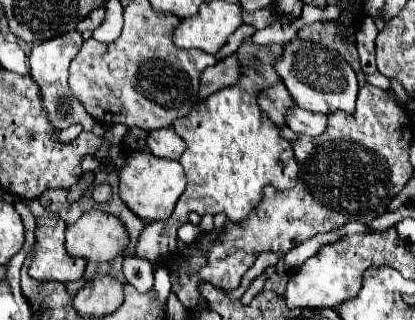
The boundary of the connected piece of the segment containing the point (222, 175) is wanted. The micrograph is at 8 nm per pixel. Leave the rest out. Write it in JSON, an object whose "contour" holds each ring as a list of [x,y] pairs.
{"contour":[[[244,40],[238,48],[238,58],[240,58],[242,70],[246,70],[244,80],[236,86],[228,86],[228,88],[222,88],[222,90],[210,94],[202,104],[194,106],[194,110],[186,118],[180,118],[178,122],[174,122],[176,134],[186,142],[186,150],[180,156],[180,164],[184,166],[184,172],[188,176],[188,186],[186,186],[184,194],[180,196],[180,200],[176,202],[176,208],[168,220],[156,220],[156,222],[146,224],[146,228],[140,234],[140,242],[136,246],[136,254],[140,258],[156,262],[158,258],[162,258],[166,254],[168,256],[174,254],[176,230],[188,222],[190,212],[198,212],[200,216],[206,216],[206,214],[214,216],[214,214],[224,212],[230,222],[240,224],[260,204],[262,190],[266,184],[270,184],[278,190],[286,190],[295,186],[300,166],[294,162],[292,146],[290,146],[290,142],[286,142],[280,136],[278,126],[274,122],[270,122],[270,118],[266,118],[266,114],[262,114],[256,104],[258,90],[272,86],[278,80],[278,76],[274,72],[274,56],[280,52],[282,52],[282,46],[278,46],[278,44],[252,46],[250,40]]]}

